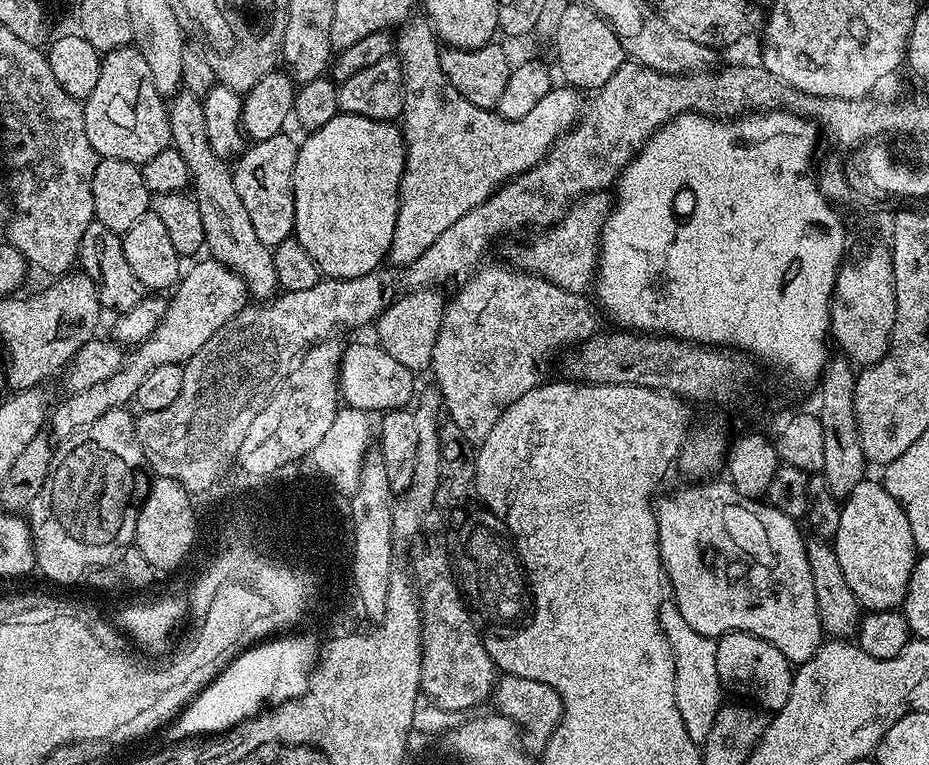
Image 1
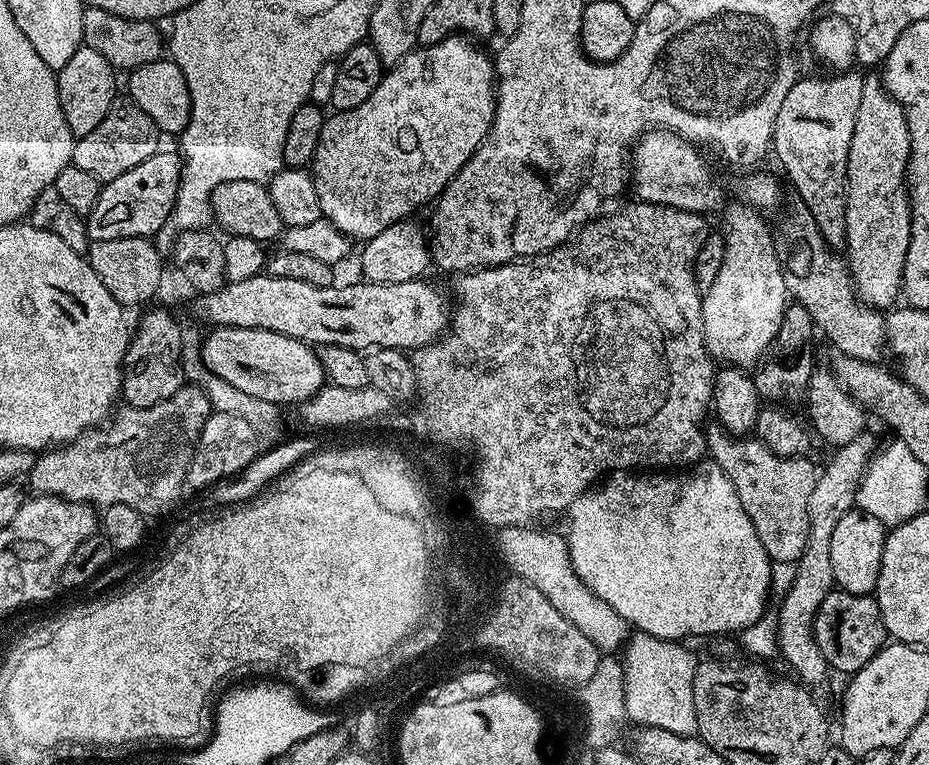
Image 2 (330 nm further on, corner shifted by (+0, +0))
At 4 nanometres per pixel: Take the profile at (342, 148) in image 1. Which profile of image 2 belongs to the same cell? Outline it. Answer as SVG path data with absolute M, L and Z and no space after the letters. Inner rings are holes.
M457 34L448 36L434 46L413 48L410 54L406 54L406 58L402 58L402 62L391 65L385 71L384 76L378 82L378 90L374 90L374 94L370 94L370 98L366 98L366 102L362 102L362 106L354 106L354 110L336 112L325 119L321 136L318 138L317 152L310 163L310 171L314 186L318 190L321 217L329 220L338 230L342 230L342 234L346 234L353 241L366 242L370 238L382 234L382 230L386 230L392 224L409 219L415 208L420 208L423 204L428 203L431 205L443 192L444 187L458 174L458 170L462 170L462 166L466 166L466 162L478 150L478 146L484 141L490 130L492 119L496 113L496 78L493 57L487 56L482 49L475 48L472 44L475 43L471 39Z

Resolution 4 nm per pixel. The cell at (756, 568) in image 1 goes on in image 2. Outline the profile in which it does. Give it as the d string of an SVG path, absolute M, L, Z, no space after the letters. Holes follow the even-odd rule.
M705 458L695 466L687 470L677 471L675 474L637 474L632 470L617 470L603 482L588 488L578 497L569 508L566 516L572 521L566 529L570 562L578 578L585 586L592 588L598 598L604 599L631 625L636 632L645 632L651 636L657 636L663 640L677 642L687 641L687 636L716 636L721 634L737 633L739 630L748 628L752 623L763 616L768 607L768 594L772 589L772 565L768 559L766 550L758 538L758 532L754 530L754 522L750 522L750 514L742 506L742 502L736 493L736 487L732 480L726 478L722 466L718 466L715 460Z

